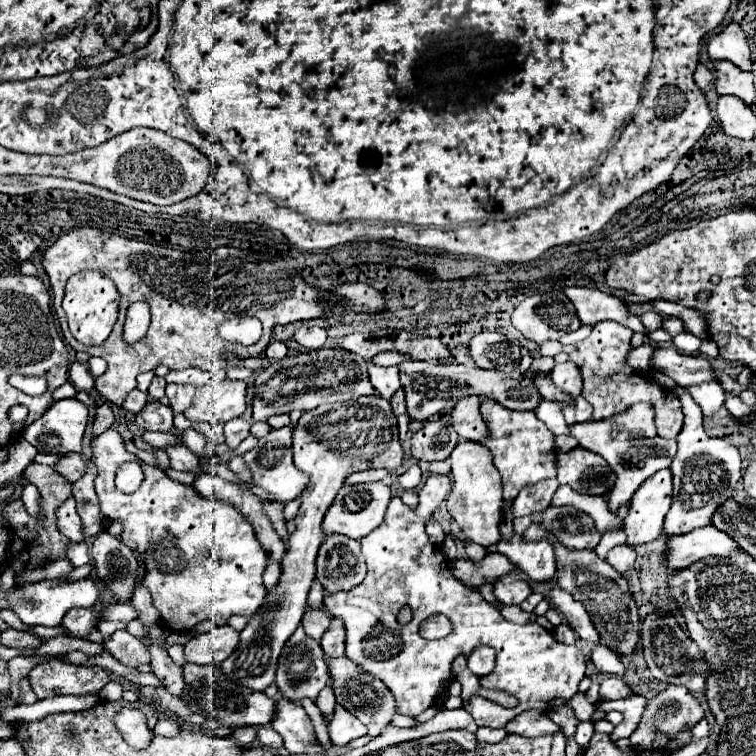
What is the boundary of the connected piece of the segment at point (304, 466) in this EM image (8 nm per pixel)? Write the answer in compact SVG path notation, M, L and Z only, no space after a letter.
M379 395L305 411L293 433L293 459L297 469L311 475L311 481L301 493L301 509L295 517L297 529L289 535L287 551L281 557L281 577L275 589L267 591L257 615L251 617L247 627L241 631L237 649L229 659L225 659L225 663L221 663L223 673L229 679L251 687L253 691L265 691L265 687L275 681L279 653L289 635L299 627L307 609L307 593L315 579L315 559L323 543L321 515L325 515L325 507L333 503L337 491L351 473L379 467L391 471L401 467L403 449L397 433L397 417L393 415L389 401Z

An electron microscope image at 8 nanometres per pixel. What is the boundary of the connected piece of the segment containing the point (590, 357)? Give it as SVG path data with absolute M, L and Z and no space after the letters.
M601 321L593 327L593 333L579 343L573 345L561 345L559 341L549 341L539 347L541 355L555 355L565 351L573 363L577 363L581 375L583 375L583 397L593 405L593 419L605 419L609 415L625 411L625 407L637 403L637 401L649 401L653 403L653 409L657 409L657 433L665 439L677 437L683 427L683 413L681 403L671 389L661 389L657 385L647 383L643 377L635 375L627 363L625 357L631 351L631 335L633 331L621 323L615 321Z

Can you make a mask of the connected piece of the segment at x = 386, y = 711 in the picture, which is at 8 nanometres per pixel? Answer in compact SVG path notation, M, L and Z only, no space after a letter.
M335 657L335 659L329 659L327 661L329 665L329 675L333 679L331 687L333 687L333 693L337 697L337 703L341 707L345 707L349 713L353 713L357 719L361 719L369 733L363 737L363 739L357 739L353 741L351 745L357 745L357 747L363 747L371 737L375 737L383 727L389 725L391 717L395 715L395 701L393 701L393 695L391 691L383 685L381 679L371 679L369 673L363 673L359 671L359 667L355 667L355 663L347 657Z

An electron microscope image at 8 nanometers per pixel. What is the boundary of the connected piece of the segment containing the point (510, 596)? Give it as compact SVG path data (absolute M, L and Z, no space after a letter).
M515 573L503 575L501 579L495 581L495 597L505 605L521 605L531 593L533 591L531 591L527 579L519 577Z

